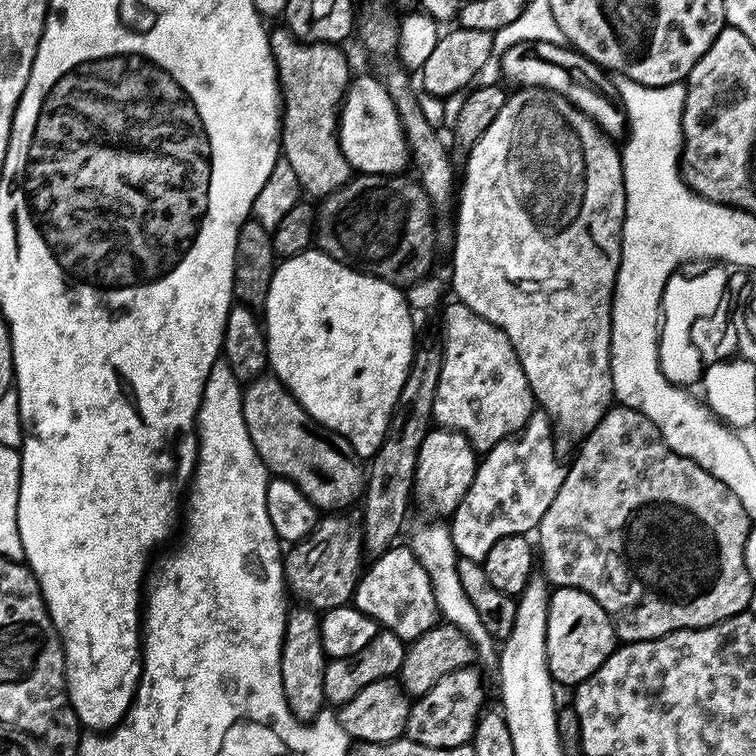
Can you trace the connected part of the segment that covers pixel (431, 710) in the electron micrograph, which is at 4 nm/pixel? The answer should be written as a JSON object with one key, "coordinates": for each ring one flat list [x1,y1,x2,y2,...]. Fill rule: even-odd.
{"coordinates":[[476,666,459,668,431,685,408,709,407,739,435,748,453,748,469,743,486,708,484,680,479,670]]}

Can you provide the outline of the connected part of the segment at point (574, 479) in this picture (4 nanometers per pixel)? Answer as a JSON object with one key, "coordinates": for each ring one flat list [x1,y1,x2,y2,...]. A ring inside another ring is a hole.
{"coordinates":[[623,406,609,408,598,422,598,426,594,426,594,430,584,437,579,448,580,453,573,458,572,465,570,463,567,465,562,486,558,490,558,494,554,494,554,502,550,502,550,510,546,510,546,514,542,514,542,522,534,536,535,543,538,545,538,564,539,567,540,564,544,567,542,576,549,585,556,588,577,588,590,594,590,598,594,598,598,602,598,606,602,606,602,610,606,610,606,614,616,625,617,637,624,642,662,638,666,634,677,632,683,628,705,628,736,616,754,599,754,592,752,592,754,582,746,570,746,554,744,553,750,517,742,506,742,502,738,502,738,494,734,494,734,490,730,490,730,486,726,486,726,482,714,478,714,474,710,474,702,466,698,466,690,458,679,456,677,452,670,450,670,446,665,444,660,437,660,432,652,425,650,418,646,418,646,414,633,408],[660,484,676,484,676,488,688,490,686,494,690,498,690,512,692,514,686,514,686,518,688,518,686,524,690,524,690,528,694,528,694,530,684,532,684,534,672,532,668,538,660,536,656,540,644,538,644,536,634,536,634,532,632,534,624,532,626,520,630,520,630,514,634,514,634,510,636,510,636,506,632,506,632,498,636,494,640,496,640,492,646,488,672,488,672,486,660,486]]}

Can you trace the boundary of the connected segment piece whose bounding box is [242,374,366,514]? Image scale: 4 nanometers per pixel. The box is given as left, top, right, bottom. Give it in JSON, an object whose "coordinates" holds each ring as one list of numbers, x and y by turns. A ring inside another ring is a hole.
{"coordinates":[[265,374,247,381,244,388,242,414,246,418,246,430,250,430,254,450,258,450,258,458,262,458,269,473,281,480,294,482,294,486,298,486,298,490,302,490,302,494,306,494,306,498,310,498,310,502,321,513,343,513,355,500,357,503,361,499,366,487,366,472,363,467,360,469,361,461,354,455,352,444,342,434,319,424,292,397,292,393,285,388,276,375]]}

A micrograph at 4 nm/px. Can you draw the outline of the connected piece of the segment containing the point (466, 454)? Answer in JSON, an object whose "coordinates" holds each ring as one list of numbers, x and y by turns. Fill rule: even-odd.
{"coordinates":[[433,427,426,438,422,438,422,450,418,450,415,495,421,496,430,507,436,508,437,517,451,517,462,502,466,490,470,490,470,482,474,482,477,463,476,449,461,432,454,432,451,428]]}

